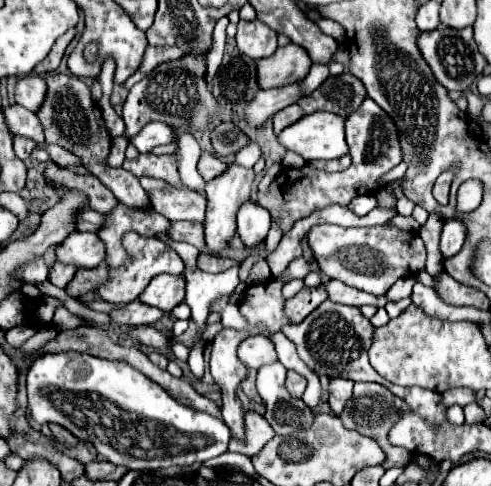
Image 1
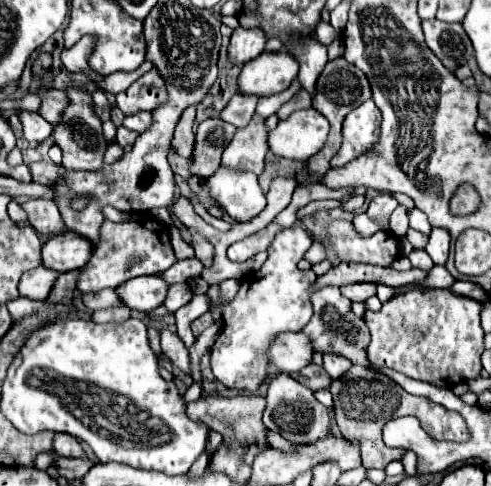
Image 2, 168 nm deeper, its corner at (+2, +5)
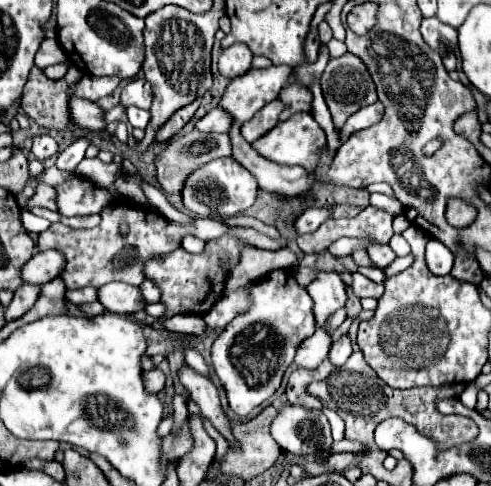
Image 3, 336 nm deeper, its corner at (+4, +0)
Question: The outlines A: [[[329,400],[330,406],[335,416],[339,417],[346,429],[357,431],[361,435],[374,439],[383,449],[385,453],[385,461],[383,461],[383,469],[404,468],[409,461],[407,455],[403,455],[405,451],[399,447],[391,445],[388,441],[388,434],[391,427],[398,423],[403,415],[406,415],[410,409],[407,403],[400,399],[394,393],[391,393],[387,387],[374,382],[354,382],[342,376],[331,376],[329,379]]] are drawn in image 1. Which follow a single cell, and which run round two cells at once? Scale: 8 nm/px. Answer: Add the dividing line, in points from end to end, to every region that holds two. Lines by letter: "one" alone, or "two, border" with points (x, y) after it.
A: two, border (354, 382), (352, 394), (337, 415)

